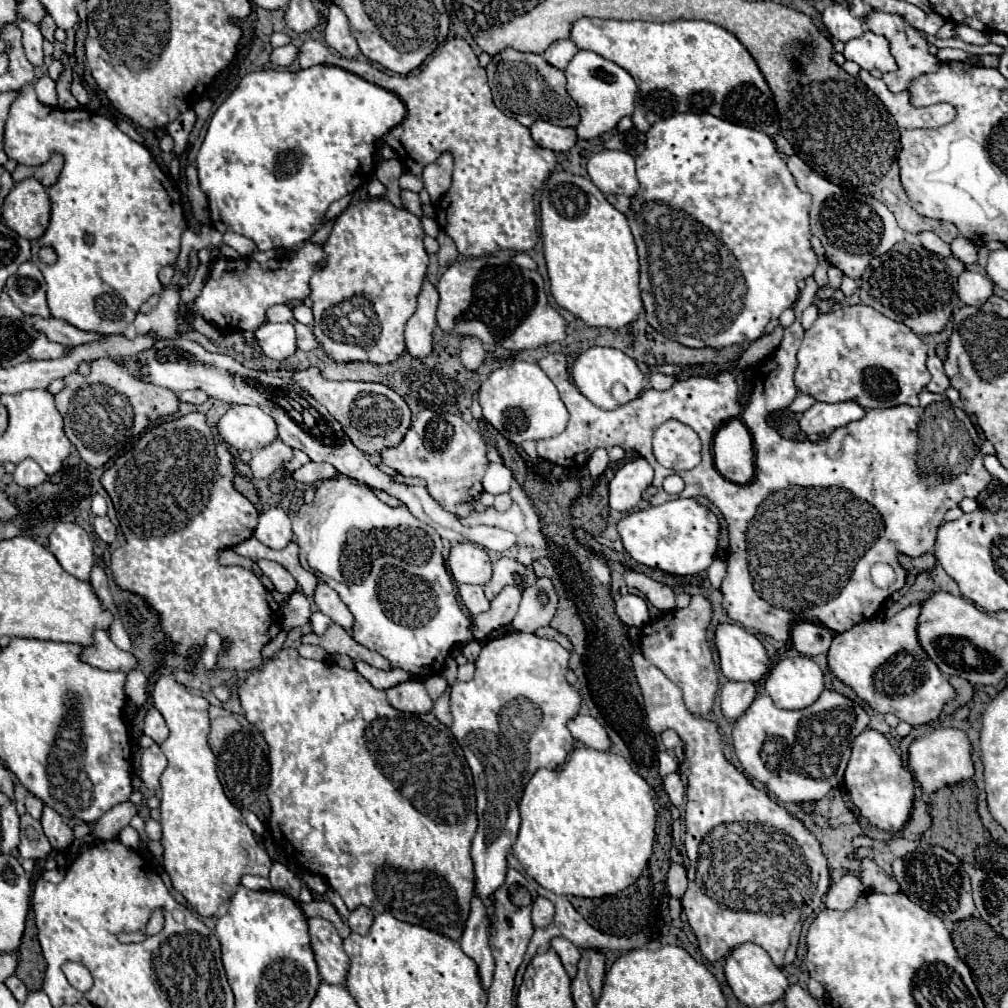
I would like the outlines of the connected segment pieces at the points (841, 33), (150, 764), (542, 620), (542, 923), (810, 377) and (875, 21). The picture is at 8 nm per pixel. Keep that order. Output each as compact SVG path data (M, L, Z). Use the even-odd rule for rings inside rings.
M832 3L822 11L822 23L824 23L824 29L832 37L840 39L842 43L846 43L854 37L860 37L864 33L862 21L856 19L846 7L842 7L838 3Z
M152 745L148 749L144 749L142 753L142 773L140 779L142 783L150 789L150 791L158 791L160 789L160 775L166 769L166 755L162 753L160 745Z
M538 577L536 583L532 587L526 587L522 591L522 601L520 601L520 607L518 607L518 613L516 617L512 619L512 627L520 633L534 633L536 629L540 627L546 627L550 625L554 613L558 609L558 593L554 589L554 583L552 579L548 577ZM544 589L550 597L550 603L546 607L542 607L538 601L536 601L536 593Z
M538 897L534 903L532 903L532 923L534 927L546 927L550 925L554 919L554 905L544 899L544 897Z
M844 305L832 313L818 315L812 327L804 333L804 341L798 349L798 367L794 373L796 387L812 395L816 401L838 403L856 401L864 409L876 407L898 407L898 405L918 405L918 393L928 385L930 373L926 369L928 347L914 335L904 323L896 323L868 305Z
M874 9L874 11L864 19L864 23L866 23L868 29L874 31L876 35L886 35L886 37L890 39L890 51L892 51L896 63L898 63L898 71L896 71L896 73L884 73L884 75L882 75L882 81L890 87L890 91L894 91L894 93L904 91L906 85L908 85L912 79L916 79L916 77L920 77L920 75L924 75L924 73L938 71L940 61L938 61L936 57L930 57L926 39L920 35L918 29L910 27L910 23L906 23L906 19L902 19L900 15L890 15L890 13L884 13L884 11L876 11L876 9Z

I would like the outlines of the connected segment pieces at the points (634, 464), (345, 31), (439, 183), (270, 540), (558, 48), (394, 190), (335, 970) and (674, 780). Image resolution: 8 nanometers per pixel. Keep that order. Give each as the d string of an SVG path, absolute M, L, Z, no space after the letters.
M638 457L620 467L610 481L610 507L622 513L632 511L642 499L644 489L652 483L654 471L646 459Z
M330 5L324 39L326 39L326 45L330 49L334 49L336 53L340 53L342 57L358 57L360 55L358 43L350 29L350 21L338 5Z
M444 153L424 169L424 187L432 197L432 205L450 189L452 155Z
M280 507L262 511L254 529L254 537L270 549L284 549L294 539L292 523L286 511Z
M562 39L562 41L552 43L552 45L542 53L542 57L544 57L550 65L554 65L554 67L558 67L558 69L564 69L578 51L580 51L580 49L578 49L578 45L576 45L572 39Z
M390 159L390 161L378 163L376 177L386 185L388 201L390 201L394 207L400 207L400 209L402 209L404 205L402 205L402 199L400 199L400 185L398 185L400 175L402 175L402 165L400 165L398 159Z
M322 917L308 919L308 925L310 925L310 943L316 955L322 981L346 985L346 967L350 967L350 959L346 959L338 931L330 921Z
M672 773L672 775L664 777L664 789L666 789L666 793L670 797L670 803L674 807L680 807L684 803L684 783L682 783L678 773Z

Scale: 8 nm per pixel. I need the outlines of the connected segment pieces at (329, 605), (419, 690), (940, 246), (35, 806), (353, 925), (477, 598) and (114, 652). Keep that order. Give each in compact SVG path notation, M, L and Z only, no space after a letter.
M318 583L316 591L314 591L314 603L318 605L318 609L328 615L334 623L342 625L346 631L352 631L352 623L354 623L354 617L352 613L348 611L348 607L340 601L338 593L334 589L330 589L326 583Z
M410 679L386 689L388 701L398 711L408 713L428 713L432 709L432 699L428 697L424 685L418 679Z
M930 231L918 233L916 239L920 241L922 247L926 247L928 251L932 251L932 253L936 253L936 255L940 255L940 257L948 257L948 255L952 255L952 253L950 253L950 245L944 243L938 235L934 235L934 233L930 233Z
M26 795L26 811L34 817L34 819L40 819L40 815L42 815L42 801L40 799L36 799L34 795Z
M360 905L358 909L354 909L354 911L350 913L350 917L348 917L350 929L356 931L356 933L360 933L360 935L366 935L366 933L370 931L372 923L374 923L374 915L372 915L372 911L370 911L368 907L364 907L364 905Z
M458 585L458 593L466 605L466 609L472 615L478 615L490 607L490 603L484 597L484 591L480 585Z
M104 629L94 631L94 643L84 647L80 653L80 659L84 663L90 663L92 667L104 669L104 671L124 671L128 673L130 669L136 669L136 657L132 653L120 651L108 637Z

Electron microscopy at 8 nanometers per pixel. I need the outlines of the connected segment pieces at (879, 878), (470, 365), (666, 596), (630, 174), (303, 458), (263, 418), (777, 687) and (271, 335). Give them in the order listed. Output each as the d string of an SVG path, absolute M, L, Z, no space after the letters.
M866 857L860 865L862 865L862 883L866 889L878 891L878 893L896 893L898 891L898 883L894 881L894 877L888 877L872 859Z
M462 337L460 359L466 365L466 369L478 369L478 365L484 359L484 349L482 349L480 341L474 337Z
M636 571L626 573L624 579L626 579L626 585L628 585L628 587L634 587L634 589L638 589L640 593L644 593L646 599L648 599L656 609L660 609L662 613L674 611L674 607L676 607L676 595L674 595L674 591L672 591L670 587L666 587L666 585L662 585L662 583L650 579L650 577L646 577L646 575L642 575L642 573L636 573Z
M600 151L586 163L590 181L604 193L618 193L632 197L638 189L634 173L634 159L622 151Z
M294 450L293 453L293 459L284 465L289 471L299 469L302 465L305 465L310 460L310 458L300 450Z
M234 405L216 423L218 435L234 449L256 451L276 439L276 423L260 407Z
M788 657L774 665L764 691L780 709L810 707L824 691L820 667L810 657Z
M264 323L254 333L262 353L270 359L286 359L296 351L296 333L292 323Z

